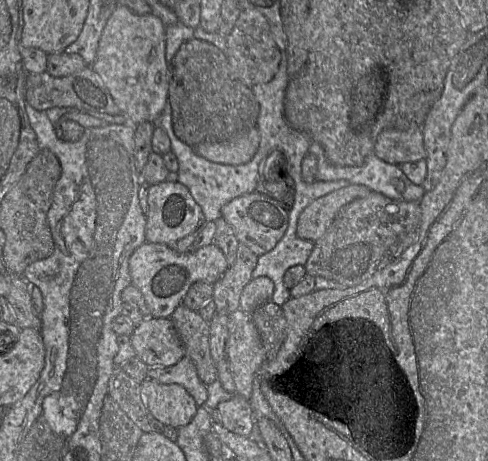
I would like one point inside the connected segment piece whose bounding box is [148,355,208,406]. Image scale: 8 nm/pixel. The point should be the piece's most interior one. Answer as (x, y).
(184, 373)

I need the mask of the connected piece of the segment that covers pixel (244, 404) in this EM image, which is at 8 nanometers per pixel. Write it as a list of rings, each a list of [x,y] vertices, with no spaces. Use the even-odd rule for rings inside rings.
[[[237,394],[216,408],[223,426],[234,434],[248,437],[254,425],[254,412],[247,399]]]

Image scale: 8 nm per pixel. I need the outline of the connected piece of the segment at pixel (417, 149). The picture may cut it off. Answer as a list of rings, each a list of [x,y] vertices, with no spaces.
[[[422,127],[406,130],[383,129],[377,136],[374,154],[386,162],[397,165],[426,159]]]

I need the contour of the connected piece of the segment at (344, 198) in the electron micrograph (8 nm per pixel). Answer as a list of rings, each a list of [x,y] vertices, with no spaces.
[[[349,184],[311,202],[300,214],[297,236],[317,242],[331,226],[340,210],[357,198],[365,197],[372,190],[361,184]]]

